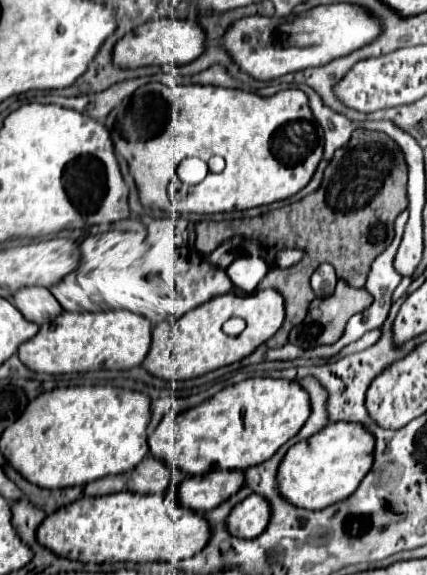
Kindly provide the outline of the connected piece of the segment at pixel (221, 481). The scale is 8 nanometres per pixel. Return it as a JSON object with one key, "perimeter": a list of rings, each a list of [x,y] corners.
{"perimeter":[[[215,470],[201,476],[191,476],[173,486],[173,498],[179,500],[185,508],[209,512],[221,502],[229,500],[245,486],[245,476],[241,470],[227,472]]]}

